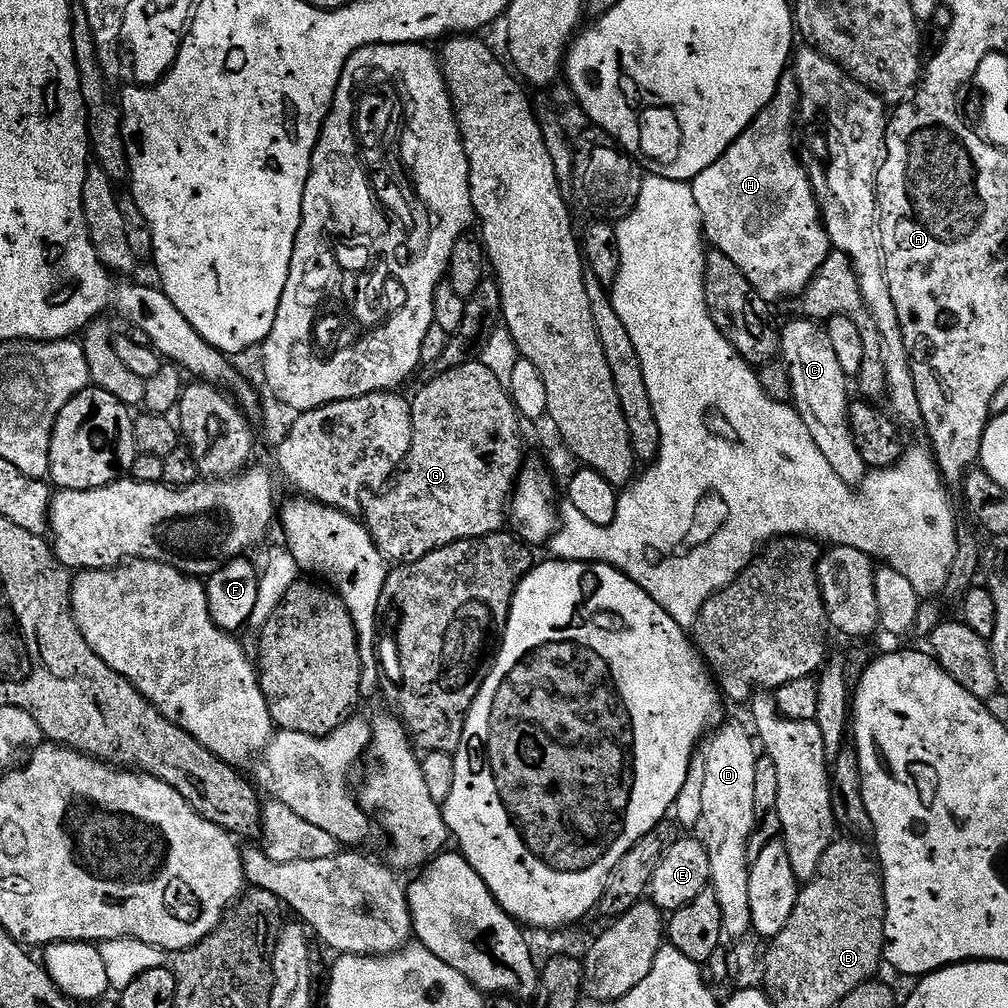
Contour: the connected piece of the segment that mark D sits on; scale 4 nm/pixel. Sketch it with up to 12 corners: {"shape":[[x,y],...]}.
{"shape":[[707,741],[702,828],[724,935],[752,932],[748,840],[758,744]]}

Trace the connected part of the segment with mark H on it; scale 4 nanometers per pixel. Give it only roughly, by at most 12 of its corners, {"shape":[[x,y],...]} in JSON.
{"shape":[[785,74],[691,181],[707,243],[769,302],[830,251]]}

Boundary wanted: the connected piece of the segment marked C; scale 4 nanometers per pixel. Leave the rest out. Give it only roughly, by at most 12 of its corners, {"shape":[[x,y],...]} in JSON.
{"shape":[[783,325],[791,403],[826,462],[857,487],[848,377],[827,327]]}

